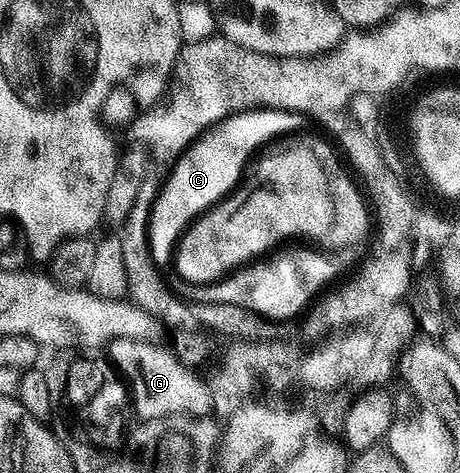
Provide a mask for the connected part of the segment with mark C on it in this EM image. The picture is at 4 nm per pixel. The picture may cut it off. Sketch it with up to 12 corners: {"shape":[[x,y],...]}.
{"shape":[[253,109],[219,121],[175,158],[148,227],[171,262],[190,222],[237,188],[248,156],[302,128]]}

